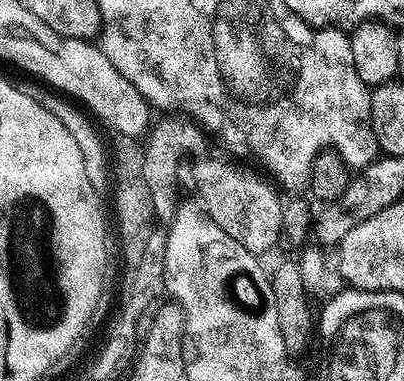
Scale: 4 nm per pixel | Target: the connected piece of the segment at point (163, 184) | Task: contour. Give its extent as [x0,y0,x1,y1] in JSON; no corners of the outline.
[143,112,207,220]

